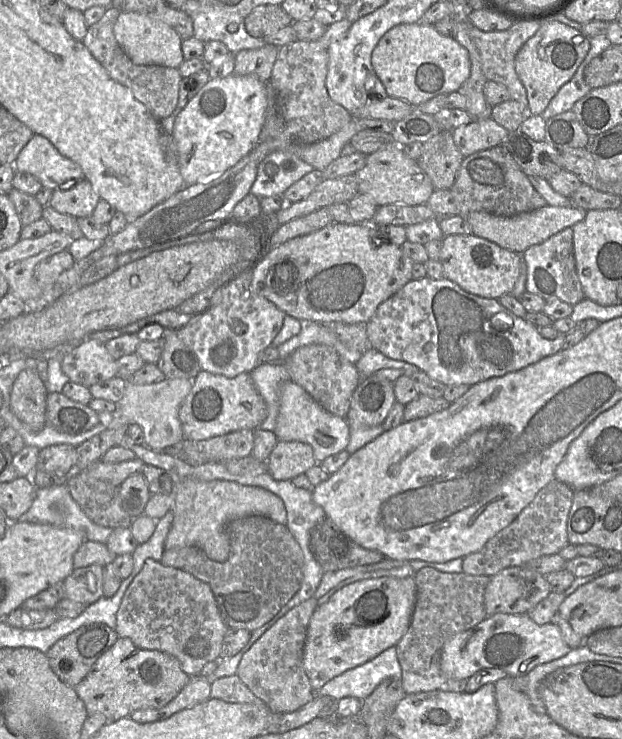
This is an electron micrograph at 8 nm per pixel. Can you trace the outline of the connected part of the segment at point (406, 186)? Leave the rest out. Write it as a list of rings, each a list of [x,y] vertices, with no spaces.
[[[389,144],[367,155],[365,166],[355,174],[358,192],[369,195],[378,206],[387,204],[426,204],[435,190],[430,178],[419,166],[417,160],[409,158],[401,146]]]

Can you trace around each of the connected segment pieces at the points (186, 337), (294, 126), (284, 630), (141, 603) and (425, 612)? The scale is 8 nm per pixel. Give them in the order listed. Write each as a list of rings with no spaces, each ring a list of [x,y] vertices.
[[[254,265],[236,270],[235,278],[213,294],[209,308],[176,330],[180,340],[197,356],[201,370],[228,378],[250,373],[261,363],[261,352],[271,345],[281,330],[286,314],[252,291],[253,269]]]
[[[296,40],[278,49],[268,86],[274,96],[274,111],[278,112],[284,133],[292,140],[311,144],[339,131],[352,121],[352,115],[342,106],[331,100],[325,87],[328,71],[328,52],[320,41]]]
[[[309,598],[289,610],[242,656],[236,675],[273,713],[296,711],[316,697],[303,667],[310,619],[318,599]]]
[[[153,559],[145,561],[143,568],[127,588],[116,618],[115,632],[119,637],[129,638],[138,648],[159,650],[174,656],[190,677],[198,676],[206,663],[219,661],[223,639],[228,630],[207,583],[183,570],[165,566]]]
[[[423,567],[416,572],[415,582],[416,603],[412,619],[407,632],[395,646],[402,669],[404,692],[406,695],[435,690],[465,692],[467,679],[452,679],[442,671],[442,650],[452,637],[473,628],[487,617],[484,594],[490,577]]]

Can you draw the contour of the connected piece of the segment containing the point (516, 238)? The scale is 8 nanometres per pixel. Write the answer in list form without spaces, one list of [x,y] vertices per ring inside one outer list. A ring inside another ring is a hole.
[[[547,204],[536,210],[511,217],[475,211],[469,213],[465,218],[471,226],[472,234],[492,241],[502,248],[522,254],[529,247],[543,243],[567,227],[573,227],[585,218],[586,213],[587,211],[575,205],[551,206]]]

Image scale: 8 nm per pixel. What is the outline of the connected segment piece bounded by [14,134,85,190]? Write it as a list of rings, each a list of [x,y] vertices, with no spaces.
[[[34,134],[19,153],[14,167],[16,172],[35,176],[44,188],[51,190],[71,179],[85,179],[81,167],[62,156],[44,136]]]

